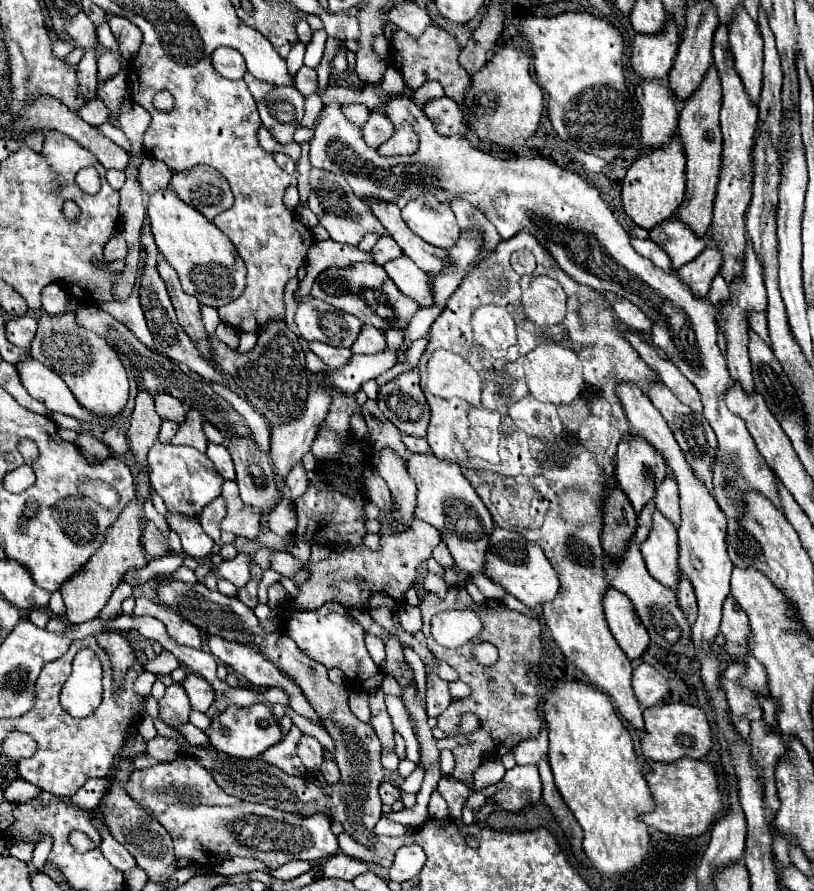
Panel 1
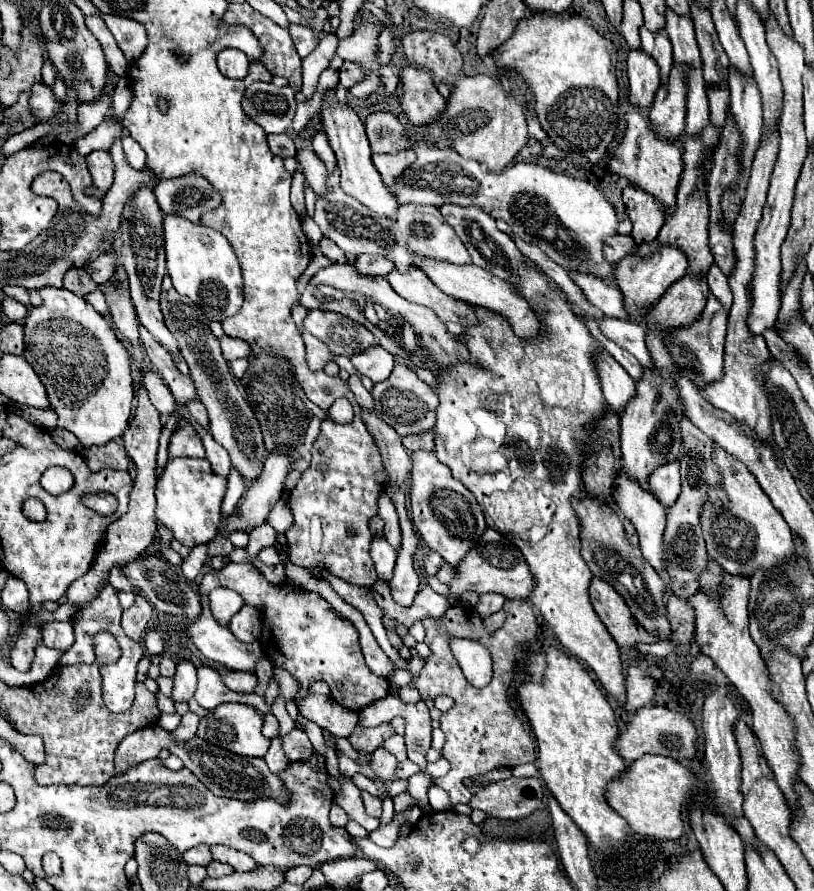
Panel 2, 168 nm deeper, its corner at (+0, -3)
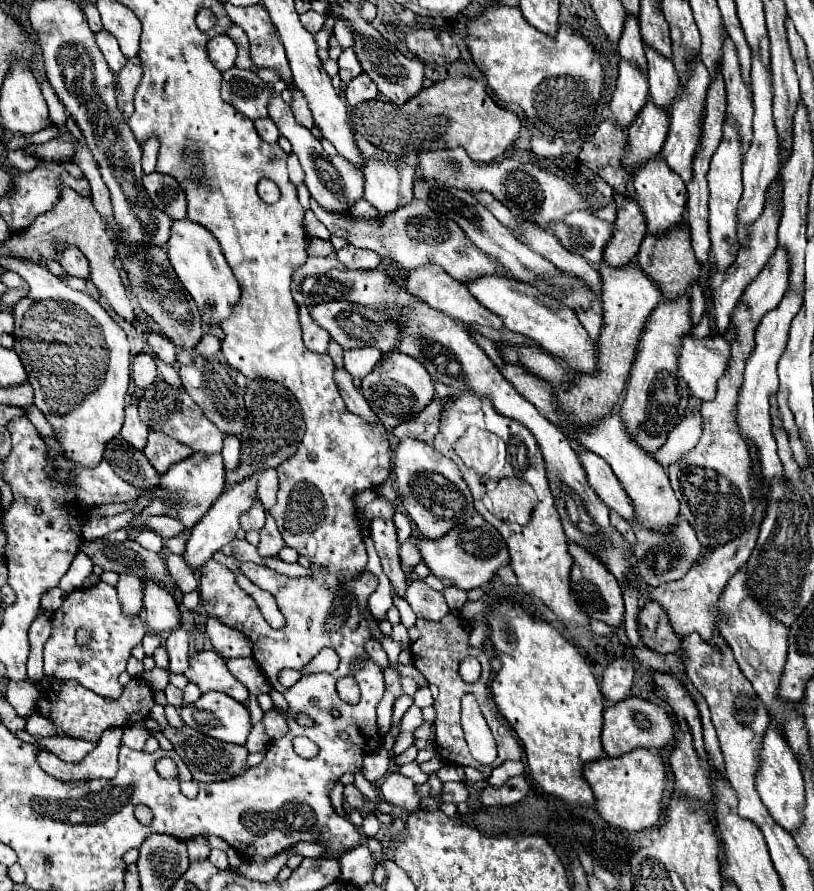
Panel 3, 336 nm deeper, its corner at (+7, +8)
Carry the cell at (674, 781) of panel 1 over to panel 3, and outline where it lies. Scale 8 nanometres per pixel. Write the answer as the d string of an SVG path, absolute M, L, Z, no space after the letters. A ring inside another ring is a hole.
M634 749L618 759L604 757L590 761L584 767L584 779L590 783L596 799L596 809L608 825L626 831L640 831L658 823L666 773L664 763L656 751Z

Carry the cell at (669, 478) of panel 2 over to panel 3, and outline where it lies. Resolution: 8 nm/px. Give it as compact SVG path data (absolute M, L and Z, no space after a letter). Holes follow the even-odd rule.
M688 413L678 427L674 427L674 431L668 435L668 441L654 453L654 459L658 459L658 463L666 469L670 463L678 461L682 455L686 455L686 451L690 451L690 447L694 447L698 443L702 431L702 415L696 413Z

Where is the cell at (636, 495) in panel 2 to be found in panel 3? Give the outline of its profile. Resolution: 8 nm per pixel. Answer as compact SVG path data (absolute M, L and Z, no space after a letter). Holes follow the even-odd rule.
M576 445L574 449L586 471L586 477L590 479L590 487L594 487L602 503L606 503L608 509L614 509L616 513L620 513L626 521L632 521L634 507L630 505L630 499L622 489L622 485L618 483L616 475L610 471L610 465L602 457L594 455L592 451L586 451L582 445Z

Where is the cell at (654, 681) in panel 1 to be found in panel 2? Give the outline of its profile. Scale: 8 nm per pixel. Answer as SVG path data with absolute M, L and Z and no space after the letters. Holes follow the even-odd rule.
M627 668L627 712L635 712L655 698L655 680L639 668Z

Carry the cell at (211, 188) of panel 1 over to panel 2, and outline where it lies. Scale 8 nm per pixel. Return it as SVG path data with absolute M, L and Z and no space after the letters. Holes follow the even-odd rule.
M193 172L181 178L159 180L153 192L165 214L177 214L191 222L199 222L201 214L221 204L221 196L213 190L213 184Z

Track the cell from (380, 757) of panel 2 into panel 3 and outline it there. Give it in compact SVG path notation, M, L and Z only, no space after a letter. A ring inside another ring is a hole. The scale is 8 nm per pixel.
M376 749L374 753L366 755L364 757L364 767L362 767L362 775L374 783L378 779L382 779L388 771L388 763L390 763L390 757L388 757L388 751L386 749Z

